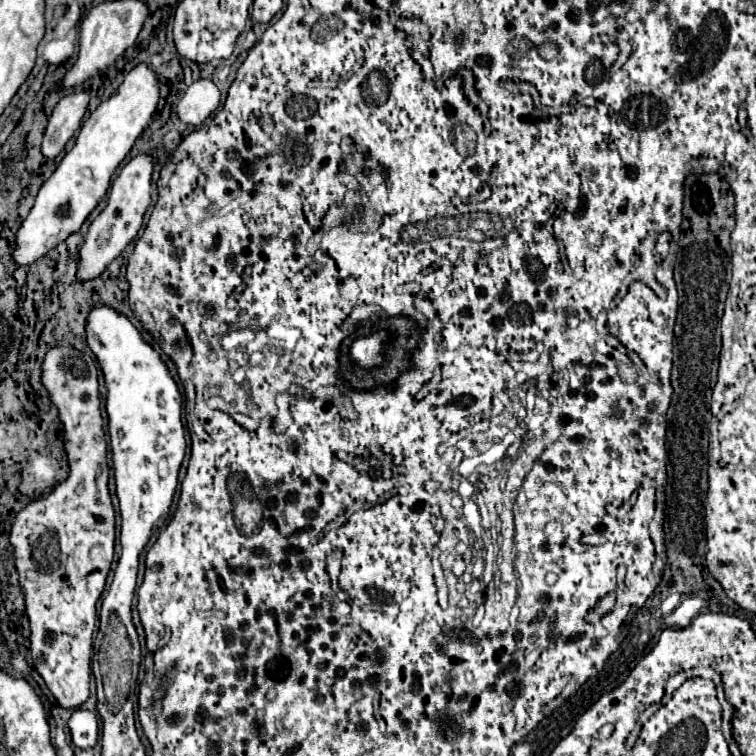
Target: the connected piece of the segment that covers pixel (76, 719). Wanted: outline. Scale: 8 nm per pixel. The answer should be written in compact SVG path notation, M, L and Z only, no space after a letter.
M76 709L68 721L71 740L76 747L88 749L98 741L98 721L92 711Z

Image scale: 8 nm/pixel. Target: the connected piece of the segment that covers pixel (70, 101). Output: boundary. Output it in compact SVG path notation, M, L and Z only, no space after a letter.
M82 89L76 93L64 95L56 103L48 119L48 127L46 127L44 141L42 141L42 153L46 157L54 159L64 149L64 145L70 141L70 137L76 133L86 113L88 101L90 101L90 91Z

